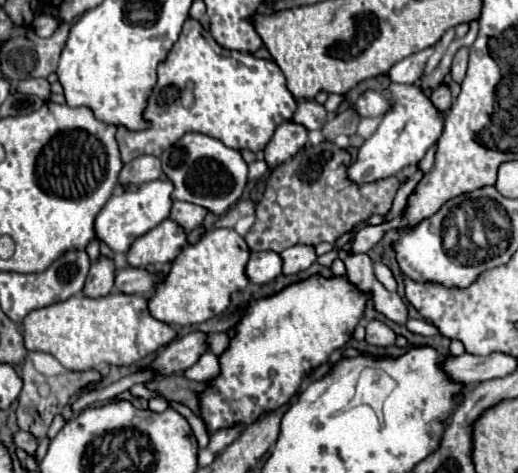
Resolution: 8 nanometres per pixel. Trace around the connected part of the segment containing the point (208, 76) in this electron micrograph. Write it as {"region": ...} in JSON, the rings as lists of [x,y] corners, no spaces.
{"region":[[[187,18],[179,40],[171,48],[171,54],[159,64],[159,80],[153,94],[149,96],[149,104],[145,110],[145,118],[151,122],[151,128],[139,132],[129,132],[123,126],[117,128],[121,162],[131,162],[133,158],[143,154],[159,158],[163,150],[171,148],[187,132],[207,134],[211,138],[221,140],[233,150],[249,148],[251,152],[259,152],[267,146],[279,124],[293,120],[295,106],[297,102],[293,94],[285,88],[285,76],[275,62],[219,46],[215,38],[211,38],[211,32],[203,30],[203,26],[195,18]]]}

